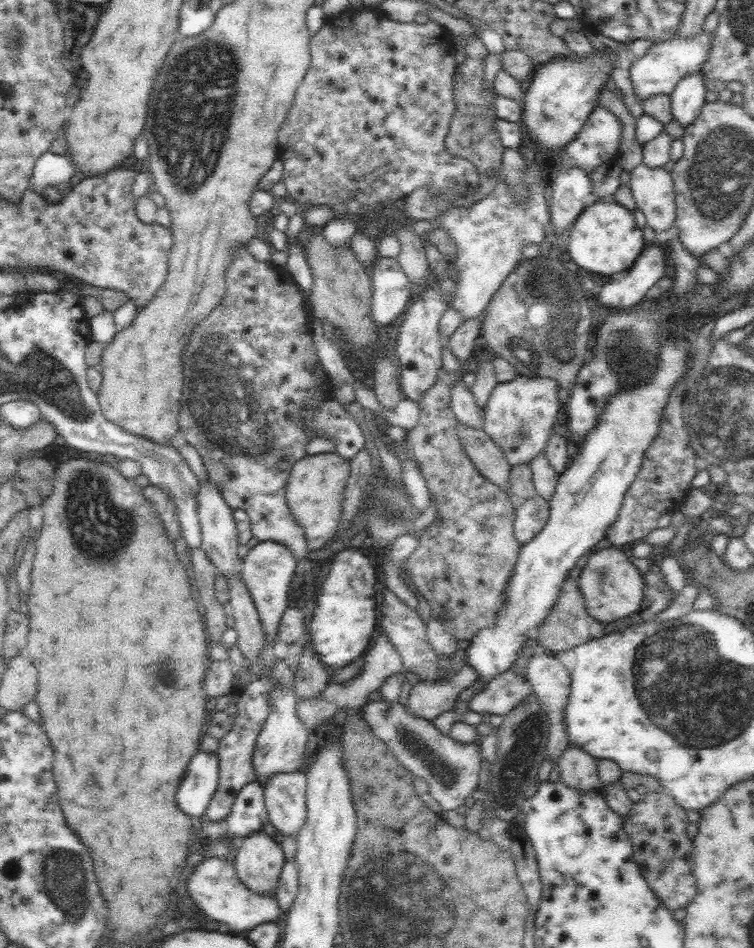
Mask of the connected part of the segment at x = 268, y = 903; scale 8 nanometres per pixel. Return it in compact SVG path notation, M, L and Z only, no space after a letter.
M207 857L190 876L188 894L206 912L206 916L230 924L230 928L236 930L236 932L252 930L255 926L265 922L281 922L283 913L275 893L262 895L262 893L249 890L248 886L245 886L242 880L238 878L234 866L235 863L228 862L226 858Z

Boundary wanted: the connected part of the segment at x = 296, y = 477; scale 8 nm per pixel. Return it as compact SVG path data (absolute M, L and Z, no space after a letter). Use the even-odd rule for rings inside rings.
M336 452L307 454L293 464L285 487L286 500L296 522L304 528L310 551L325 547L338 533L338 526L342 520L344 491L350 475L350 468L350 461L338 456Z

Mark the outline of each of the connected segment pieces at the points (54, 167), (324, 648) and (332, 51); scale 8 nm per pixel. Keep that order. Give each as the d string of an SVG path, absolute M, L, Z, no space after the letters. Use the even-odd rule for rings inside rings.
M47 152L45 156L40 157L33 169L35 173L31 177L29 186L34 191L42 194L49 190L49 186L61 188L70 182L70 178L77 172L72 157L65 154L55 154Z
M356 548L338 552L325 576L318 588L318 599L307 632L320 662L335 672L356 660L370 644L376 624L374 586L377 581L370 559Z
M348 8L342 12L340 16L328 17L324 26L311 36L310 68L306 71L306 75L302 79L290 112L284 119L284 124L280 127L278 140L282 146L282 156L279 159L284 166L284 174L281 180L287 188L287 197L292 197L297 204L312 204L312 206L326 203L331 206L335 214L357 214L365 216L371 212L376 212L377 207L383 202L391 200L393 206L401 203L412 190L425 187L431 195L449 196L465 196L476 194L480 188L479 174L468 159L452 155L445 147L445 141L450 130L452 116L456 112L456 101L454 101L454 82L453 76L458 70L460 60L455 53L453 45L453 37L451 31L439 22L428 22L419 24L414 22L396 22L386 16L381 8Z

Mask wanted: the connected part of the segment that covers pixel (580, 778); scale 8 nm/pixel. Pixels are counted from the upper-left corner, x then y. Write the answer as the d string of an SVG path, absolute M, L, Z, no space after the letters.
M569 743L566 751L558 757L557 767L560 778L568 787L578 791L590 791L604 786L599 777L598 760L596 757L584 752L584 748L578 748L574 743Z

